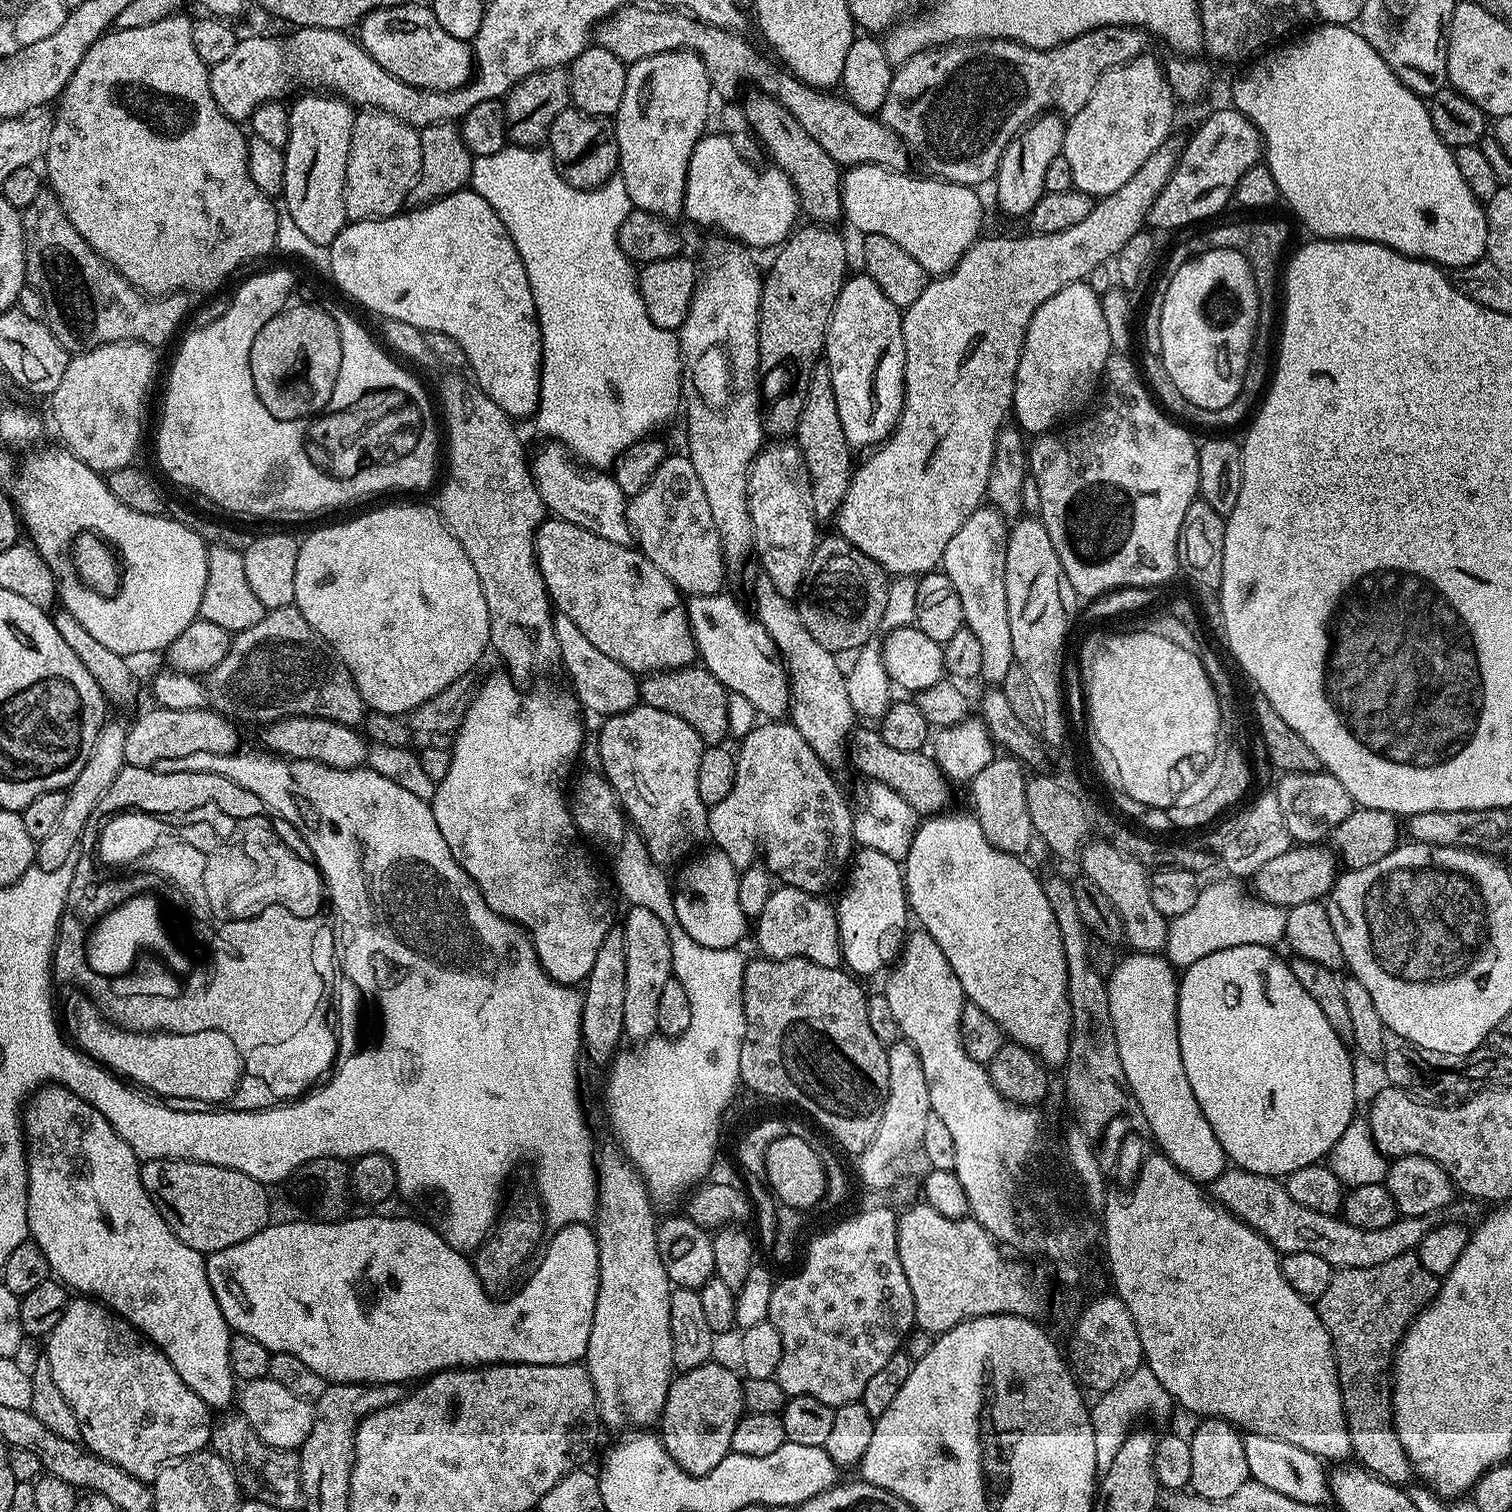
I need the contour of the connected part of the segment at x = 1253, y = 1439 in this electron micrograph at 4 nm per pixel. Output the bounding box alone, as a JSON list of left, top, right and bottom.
[1244,1432,1329,1505]

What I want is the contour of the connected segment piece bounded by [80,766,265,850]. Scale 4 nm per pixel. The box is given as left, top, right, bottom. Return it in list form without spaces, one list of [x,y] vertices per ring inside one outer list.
[[[125,766],[118,774],[118,778],[114,778],[114,786],[110,786],[110,790],[106,790],[106,794],[102,798],[102,802],[98,802],[98,810],[94,810],[94,814],[90,814],[90,822],[86,822],[88,830],[88,840],[80,840],[80,848],[88,844],[91,850],[97,850],[100,843],[100,829],[104,826],[104,821],[112,816],[112,808],[123,806],[123,804],[139,804],[144,808],[152,808],[152,814],[161,812],[168,815],[170,809],[174,805],[172,799],[172,791],[175,790],[176,784],[185,784],[186,787],[192,788],[191,795],[198,802],[204,801],[205,798],[221,798],[224,797],[227,803],[233,807],[235,816],[248,815],[254,816],[255,813],[261,813],[265,810],[262,798],[258,798],[258,794],[242,793],[240,787],[234,782],[230,782],[224,776],[218,774],[206,774],[205,772],[179,772],[178,774],[162,774],[156,771],[155,767],[150,768],[130,768]]]

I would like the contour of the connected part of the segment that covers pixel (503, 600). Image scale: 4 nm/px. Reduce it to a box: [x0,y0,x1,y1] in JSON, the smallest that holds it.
[438,374,560,686]

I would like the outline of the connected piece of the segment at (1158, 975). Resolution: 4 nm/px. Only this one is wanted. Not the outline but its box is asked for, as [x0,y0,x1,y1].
[1106,952,1226,1186]

